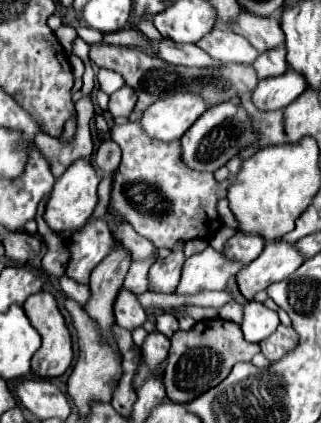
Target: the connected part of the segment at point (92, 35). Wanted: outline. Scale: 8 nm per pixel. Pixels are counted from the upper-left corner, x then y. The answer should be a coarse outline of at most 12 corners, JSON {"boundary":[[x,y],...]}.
{"boundary":[[77,28],[87,44],[103,42],[103,34],[91,28]]}

